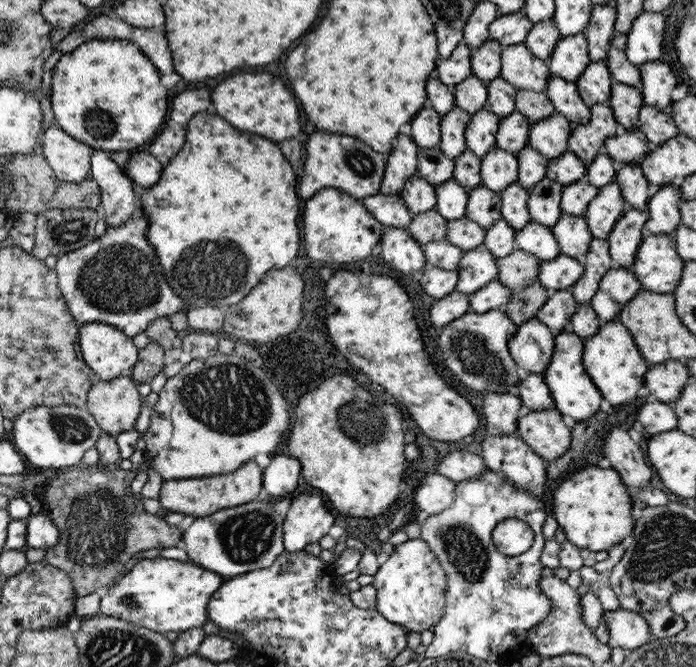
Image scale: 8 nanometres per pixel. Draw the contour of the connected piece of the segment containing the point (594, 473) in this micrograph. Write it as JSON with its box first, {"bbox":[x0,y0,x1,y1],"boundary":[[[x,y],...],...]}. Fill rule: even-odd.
{"bbox":[551,464,634,553],"boundary":[[[595,464],[583,467],[561,481],[552,492],[551,516],[557,522],[557,527],[563,529],[565,540],[595,553],[607,551],[627,538],[634,519],[631,518],[631,497],[625,487],[617,471]]]}

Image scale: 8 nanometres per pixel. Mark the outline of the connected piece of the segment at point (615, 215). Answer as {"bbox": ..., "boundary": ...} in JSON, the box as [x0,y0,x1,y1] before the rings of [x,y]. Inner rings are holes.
{"bbox":[583,183,625,240],"boundary":[[[616,183],[599,188],[593,200],[587,204],[587,210],[583,216],[592,238],[606,240],[607,234],[613,230],[615,222],[621,218],[625,208]]]}

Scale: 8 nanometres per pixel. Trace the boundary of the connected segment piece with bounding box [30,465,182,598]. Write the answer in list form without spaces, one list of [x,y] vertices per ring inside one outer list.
[[[104,465],[73,466],[66,470],[47,473],[47,482],[41,492],[30,492],[41,502],[43,510],[57,528],[57,544],[44,550],[47,564],[58,568],[68,576],[76,598],[101,592],[124,569],[124,564],[135,553],[149,548],[171,548],[180,546],[181,530],[167,524],[161,517],[143,509],[141,496],[131,492],[130,482],[135,478],[133,468],[128,470],[109,469]]]

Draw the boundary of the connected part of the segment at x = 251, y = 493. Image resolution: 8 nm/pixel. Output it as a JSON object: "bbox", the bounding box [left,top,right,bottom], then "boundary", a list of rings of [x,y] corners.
{"bbox":[157,462,261,518],"boundary":[[[247,462],[239,466],[235,472],[225,474],[225,476],[209,476],[191,478],[185,480],[161,480],[157,500],[161,508],[171,510],[172,513],[188,514],[194,518],[203,518],[209,516],[214,511],[223,510],[223,508],[233,508],[245,502],[251,502],[257,494],[261,493],[261,470],[255,462]]]}

